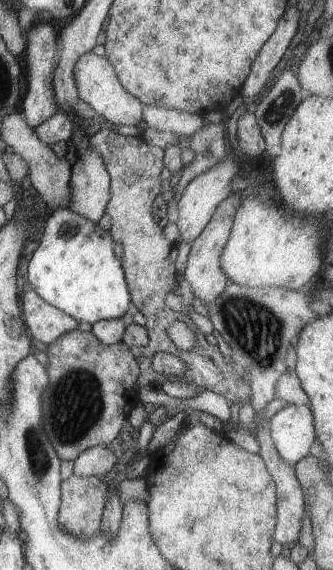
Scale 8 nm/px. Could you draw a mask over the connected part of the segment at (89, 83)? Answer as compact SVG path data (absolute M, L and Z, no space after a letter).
M89 51L80 55L74 63L73 75L78 93L78 101L84 101L92 107L110 125L142 125L143 104L128 91L117 79L115 70L105 56Z

